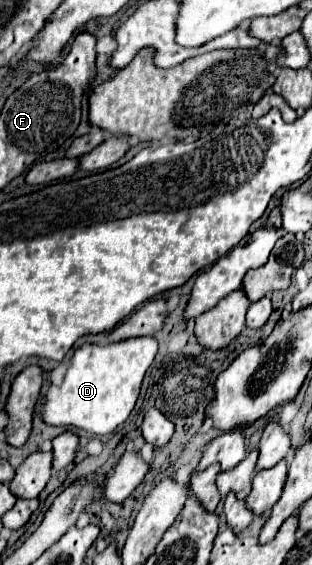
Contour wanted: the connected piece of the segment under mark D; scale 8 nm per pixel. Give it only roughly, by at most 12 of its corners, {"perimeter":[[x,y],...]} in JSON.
{"perimeter":[[157,341],[83,345],[39,413],[107,435],[135,407]]}

